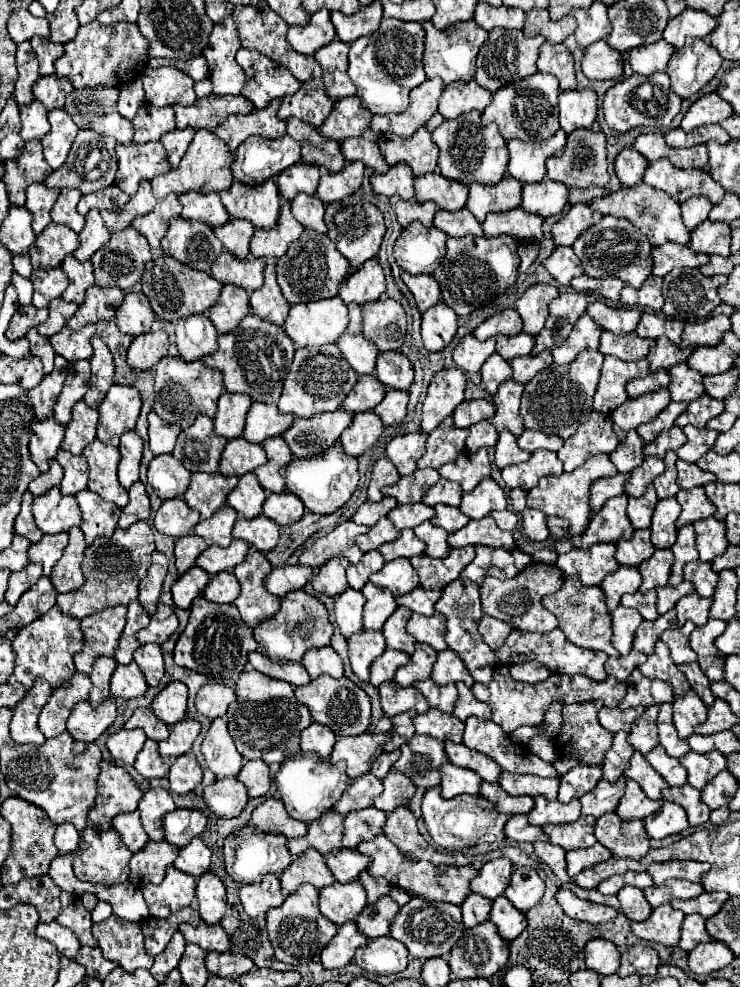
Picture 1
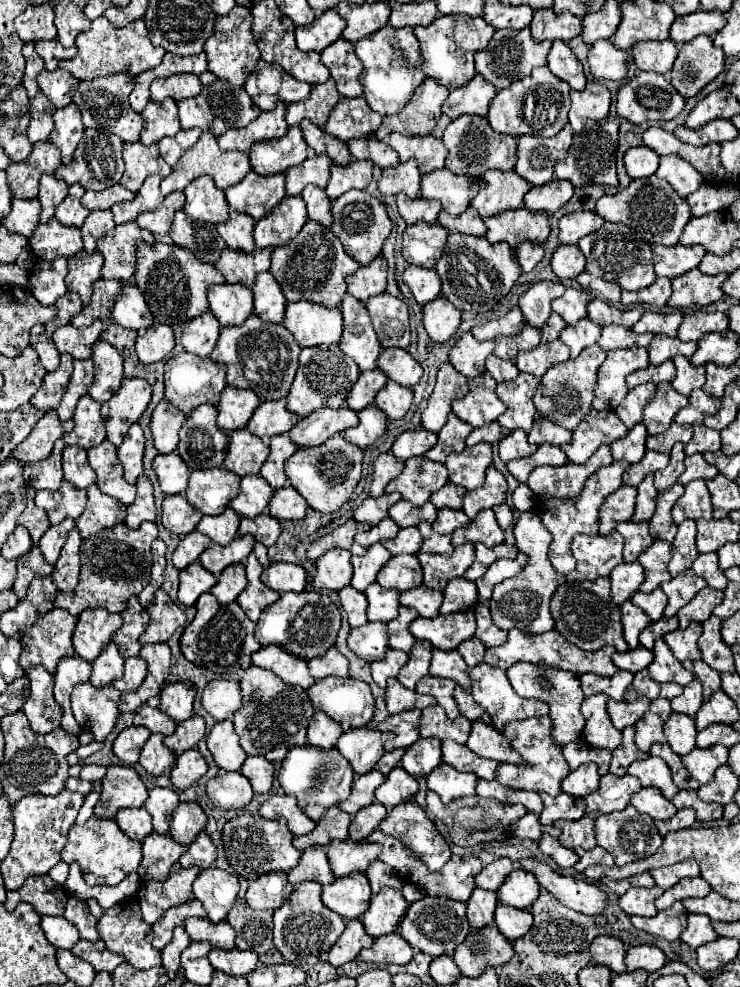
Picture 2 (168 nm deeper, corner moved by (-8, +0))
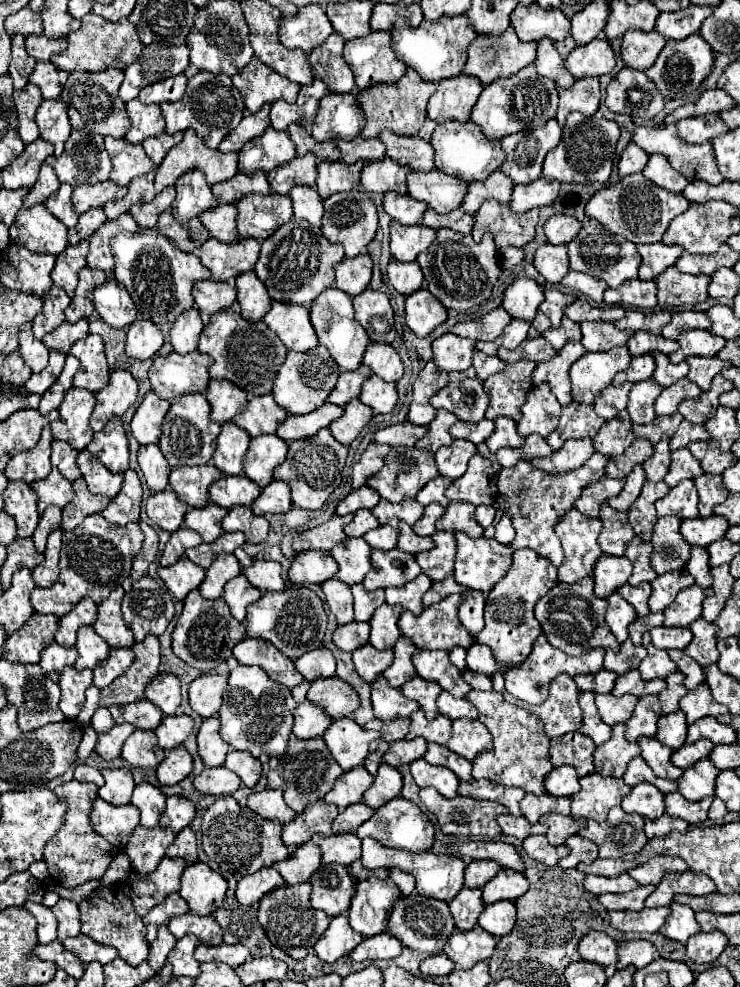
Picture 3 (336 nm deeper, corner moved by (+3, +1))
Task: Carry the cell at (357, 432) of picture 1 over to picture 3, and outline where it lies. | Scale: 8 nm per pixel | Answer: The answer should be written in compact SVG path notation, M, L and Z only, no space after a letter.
M357 398L351 400L351 402L347 402L343 410L345 410L343 416L337 418L335 422L331 422L329 430L331 430L331 434L335 436L337 442L341 442L341 444L351 444L351 442L357 438L357 434L359 434L359 432L367 426L367 422L371 420L373 410L371 410L369 406L365 406L363 402L359 402Z

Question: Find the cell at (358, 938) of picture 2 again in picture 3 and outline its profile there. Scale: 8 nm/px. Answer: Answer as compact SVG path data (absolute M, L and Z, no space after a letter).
M335 916L313 948L323 962L335 962L341 956L349 954L361 940L363 936L353 932L345 916Z

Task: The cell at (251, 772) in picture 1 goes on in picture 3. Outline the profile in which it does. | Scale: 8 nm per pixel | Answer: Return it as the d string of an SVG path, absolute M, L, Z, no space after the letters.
M233 750L227 754L227 760L225 760L225 766L235 772L241 782L249 788L253 788L257 782L259 782L259 776L261 776L261 762L259 758L253 758L251 754L247 752L239 752L239 750Z

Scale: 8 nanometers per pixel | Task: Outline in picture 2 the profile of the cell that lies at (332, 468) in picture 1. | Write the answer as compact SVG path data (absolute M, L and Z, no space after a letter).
M334 435L332 439L328 439L328 443L322 443L320 447L298 449L286 463L286 475L290 479L290 485L308 501L314 511L334 513L354 493L360 481L362 457L362 449L348 443L342 435Z

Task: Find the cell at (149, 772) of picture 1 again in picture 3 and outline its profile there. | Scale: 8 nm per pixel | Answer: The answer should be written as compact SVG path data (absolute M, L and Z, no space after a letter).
M135 730L123 744L121 756L139 768L155 768L165 758L165 752L157 744L155 732Z

